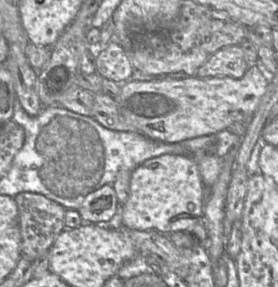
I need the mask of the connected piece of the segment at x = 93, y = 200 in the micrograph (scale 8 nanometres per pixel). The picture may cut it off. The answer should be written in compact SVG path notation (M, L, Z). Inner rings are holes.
M104 185L86 197L78 212L86 223L107 226L120 210L113 186Z

